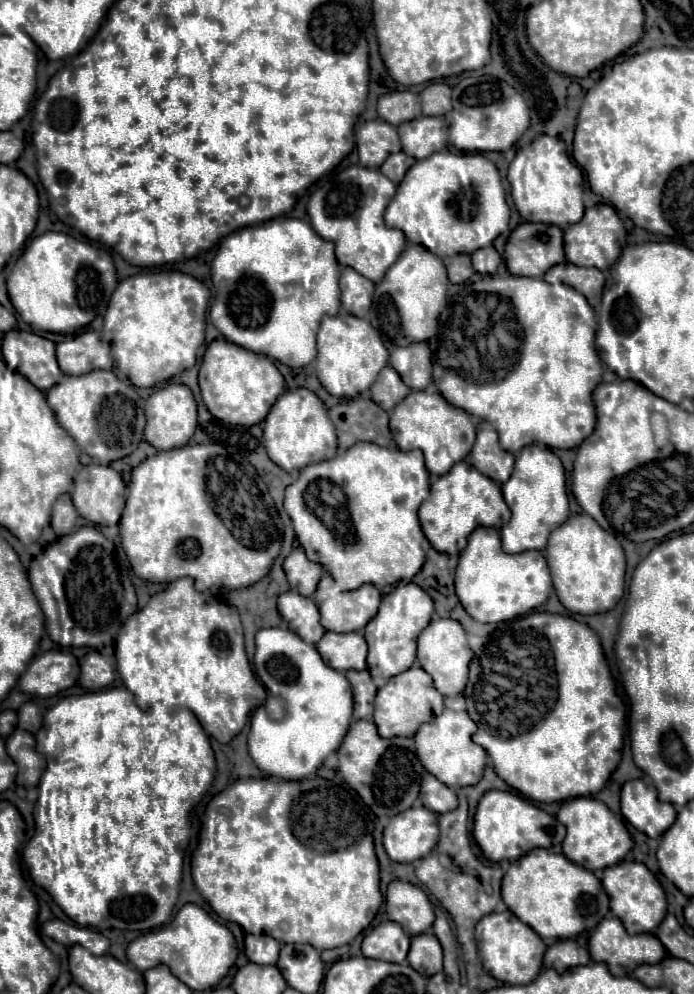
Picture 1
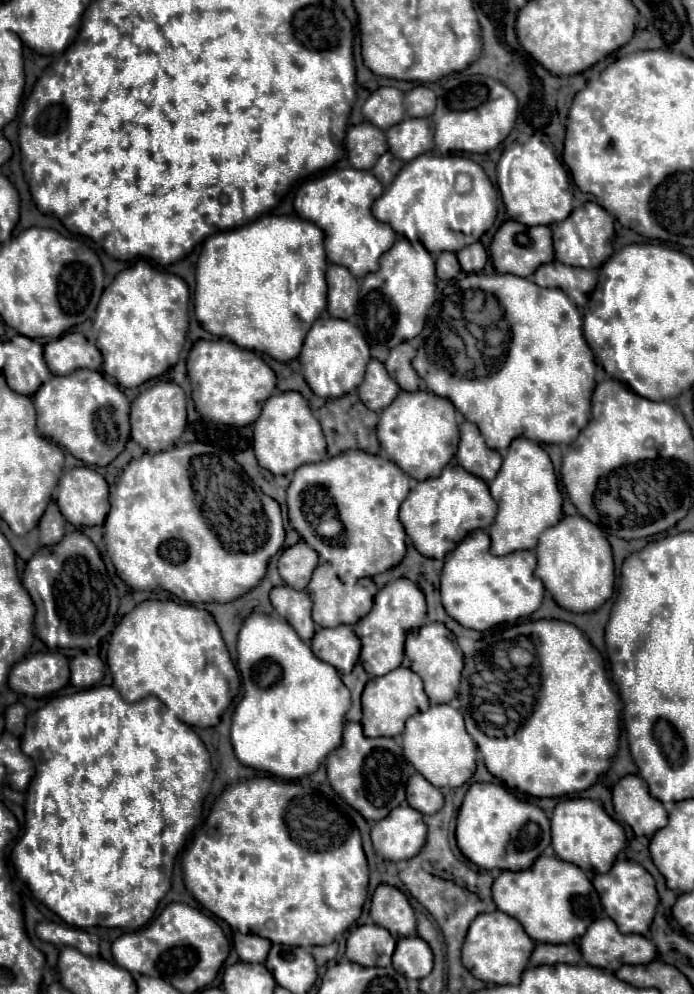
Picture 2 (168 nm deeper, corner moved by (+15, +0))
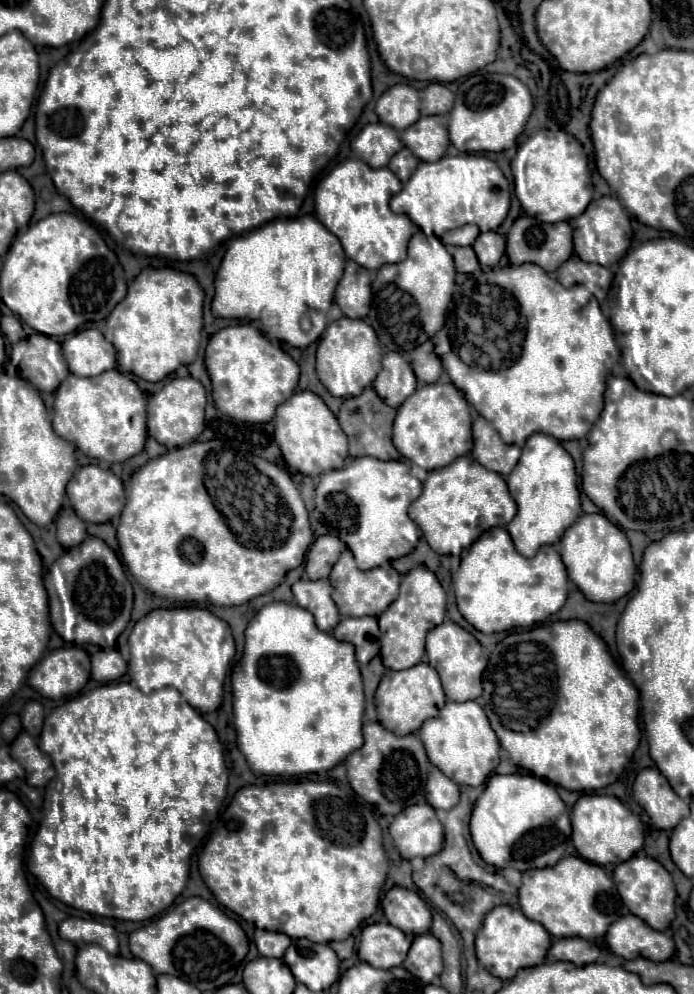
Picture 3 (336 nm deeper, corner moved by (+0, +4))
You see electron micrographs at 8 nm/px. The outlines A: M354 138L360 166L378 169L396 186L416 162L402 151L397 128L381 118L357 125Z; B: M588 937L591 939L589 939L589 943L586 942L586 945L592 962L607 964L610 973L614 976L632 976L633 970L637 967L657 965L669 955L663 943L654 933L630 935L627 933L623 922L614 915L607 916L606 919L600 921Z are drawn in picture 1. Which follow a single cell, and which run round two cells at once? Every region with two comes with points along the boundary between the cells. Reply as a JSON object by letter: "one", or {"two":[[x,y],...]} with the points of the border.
{"A":{"two":[[401,150],[392,153],[378,168]]},"B":"one"}

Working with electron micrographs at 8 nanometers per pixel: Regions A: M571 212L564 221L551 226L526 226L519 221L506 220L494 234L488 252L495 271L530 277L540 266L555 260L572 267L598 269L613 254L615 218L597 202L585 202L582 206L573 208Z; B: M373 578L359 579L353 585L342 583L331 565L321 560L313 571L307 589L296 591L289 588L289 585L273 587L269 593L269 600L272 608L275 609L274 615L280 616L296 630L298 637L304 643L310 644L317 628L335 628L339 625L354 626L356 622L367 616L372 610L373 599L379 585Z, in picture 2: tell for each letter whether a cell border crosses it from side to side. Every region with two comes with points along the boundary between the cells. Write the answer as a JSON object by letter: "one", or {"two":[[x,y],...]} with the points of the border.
{"A":{"two":[[551,226],[550,232],[555,259]]},"B":{"two":[[305,590],[312,604],[310,610],[312,620],[317,627]]}}

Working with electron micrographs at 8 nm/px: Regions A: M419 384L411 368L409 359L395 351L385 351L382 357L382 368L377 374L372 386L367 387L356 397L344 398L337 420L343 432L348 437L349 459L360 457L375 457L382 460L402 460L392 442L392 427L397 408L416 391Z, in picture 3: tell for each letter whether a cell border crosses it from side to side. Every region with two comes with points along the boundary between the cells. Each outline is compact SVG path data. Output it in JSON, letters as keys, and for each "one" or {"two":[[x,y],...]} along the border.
{"A":{"two":[[372,385],[375,392],[387,404],[396,408]]}}

